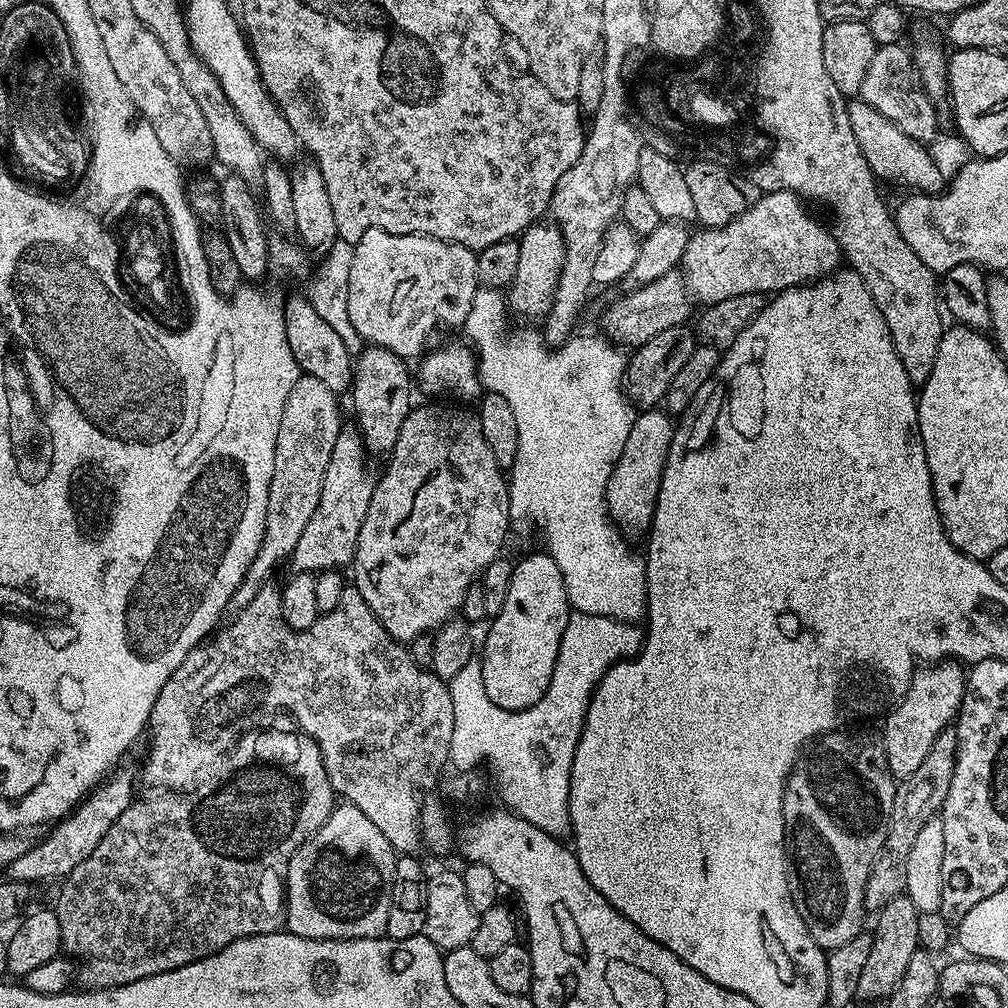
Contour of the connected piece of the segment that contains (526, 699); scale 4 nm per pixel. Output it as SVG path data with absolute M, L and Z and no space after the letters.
M539 551L525 560L515 561L506 602L502 602L502 610L491 621L492 629L484 640L484 656L482 655L480 660L482 682L486 686L486 694L490 694L490 702L511 712L520 712L524 708L534 706L546 694L550 678L554 674L562 634L566 630L570 615L562 570L558 570L558 562L554 562L554 558L548 555L547 551Z

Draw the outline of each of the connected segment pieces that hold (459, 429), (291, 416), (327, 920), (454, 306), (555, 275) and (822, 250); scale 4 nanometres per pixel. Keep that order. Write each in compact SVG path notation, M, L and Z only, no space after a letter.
M428 402L425 408L413 407L411 413L402 422L402 430L398 430L398 442L392 447L387 457L388 469L379 473L376 489L370 498L370 510L366 510L366 522L362 522L362 530L358 530L356 543L356 558L350 565L350 572L356 575L356 588L360 591L359 599L382 622L382 626L394 639L401 642L411 642L419 635L427 632L435 633L441 624L453 619L460 612L460 604L466 598L466 590L477 583L484 571L501 555L504 539L508 536L510 521L508 518L508 480L505 469L498 466L494 458L494 450L490 450L486 442L486 434L482 434L479 415L463 412L463 407L445 406L440 402Z
M300 375L294 382L294 390L290 390L290 398L286 398L286 406L282 409L282 422L278 422L278 442L274 446L274 478L270 478L270 498L266 506L266 530L262 542L258 546L258 554L254 554L254 562L246 570L238 590L234 590L231 607L239 610L254 602L254 594L262 590L264 584L273 579L272 571L280 563L291 557L294 546L298 546L298 538L302 538L302 530L306 530L306 522L314 514L318 506L318 498L322 490L322 478L326 474L326 465L330 462L330 454L334 450L334 442L342 427L340 421L340 404L337 393L320 382L317 378Z
M347 802L337 803L330 818L313 834L288 863L286 881L286 928L302 938L311 940L375 940L384 936L386 914L390 914L392 883L397 853L386 842L386 834Z
M381 228L366 230L366 234L362 234L362 238L352 249L350 278L348 279L348 313L350 314L350 322L354 322L355 330L357 330L362 340L369 345L377 348L385 348L405 358L411 358L411 356L416 355L416 357L419 357L421 353L429 347L429 345L427 346L428 339L435 334L436 327L438 327L439 324L445 324L448 328L459 329L464 323L466 314L470 314L470 302L474 302L474 294L478 287L476 258L477 253L473 252L472 249L462 246L461 244L451 244L450 242L439 240L433 236L399 236L398 234L390 234Z
M537 222L524 229L519 237L518 270L506 288L508 307L520 316L547 316L564 265L564 235L555 223Z
M769 192L761 195L759 198L753 199L749 204L748 209L742 214L738 214L738 218L734 218L725 226L725 228L706 228L701 227L700 232L693 231L688 237L688 245L684 251L684 258L682 261L682 275L684 278L684 285L688 287L688 295L692 297L693 301L699 302L701 305L707 306L714 302L722 302L722 298L734 298L738 294L754 294L755 292L763 292L765 294L775 294L778 292L785 292L787 288L799 288L802 284L811 284L818 280L823 280L826 276L831 276L833 272L837 271L842 264L842 253L835 235L832 236L803 208L801 197L794 192Z

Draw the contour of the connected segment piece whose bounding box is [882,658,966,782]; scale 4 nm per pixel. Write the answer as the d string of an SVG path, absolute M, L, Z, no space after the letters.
M951 658L929 663L913 674L906 694L900 699L900 703L887 713L888 721L885 722L882 733L893 780L908 782L915 776L918 766L922 766L922 758L930 754L934 738L938 738L938 734L942 734L959 714L965 687L965 669Z

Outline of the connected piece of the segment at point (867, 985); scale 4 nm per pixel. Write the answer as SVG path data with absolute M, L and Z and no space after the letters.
M901 894L886 902L875 913L876 929L870 932L870 954L866 957L866 966L862 966L862 975L858 977L857 997L864 1000L887 1001L888 995L902 982L902 974L906 974L906 965L910 963L912 955L920 948L918 938L918 918L914 902L910 902L907 894Z

